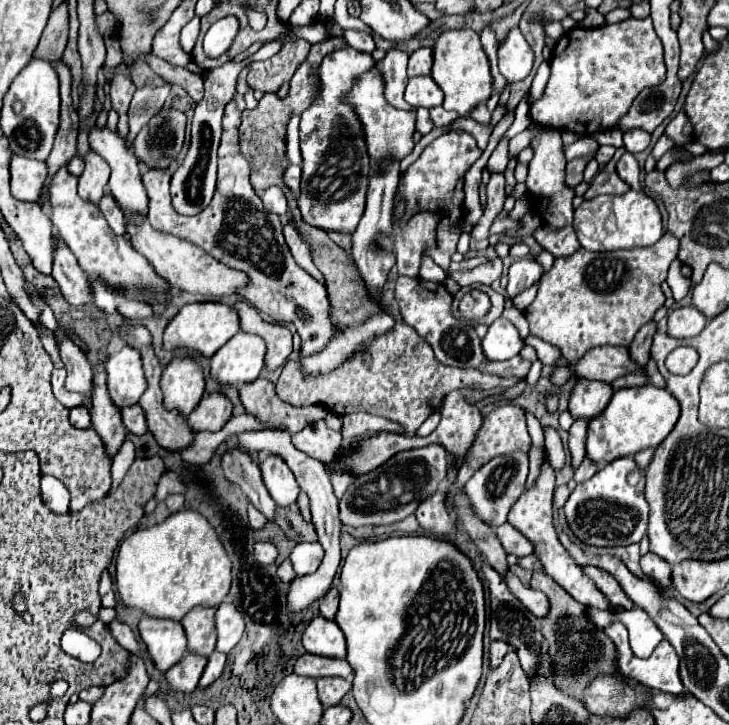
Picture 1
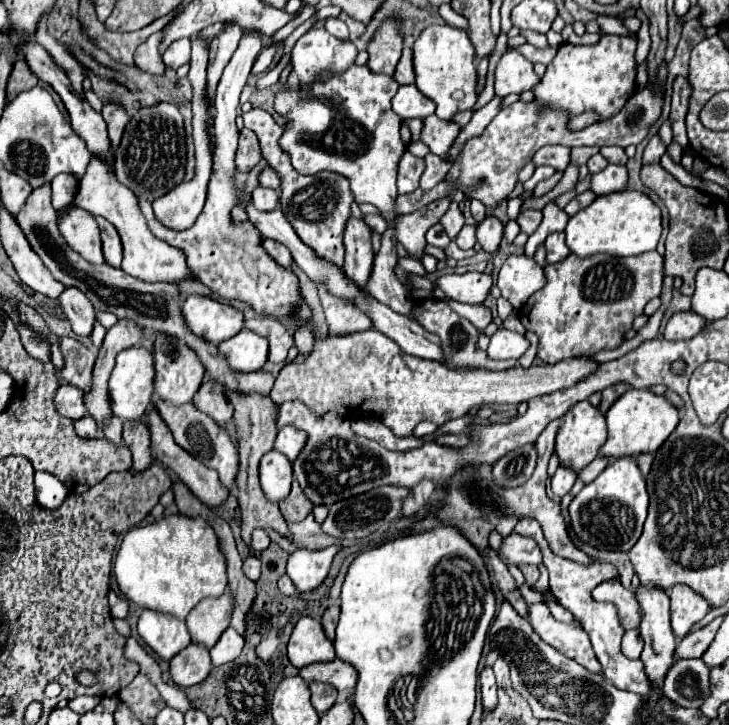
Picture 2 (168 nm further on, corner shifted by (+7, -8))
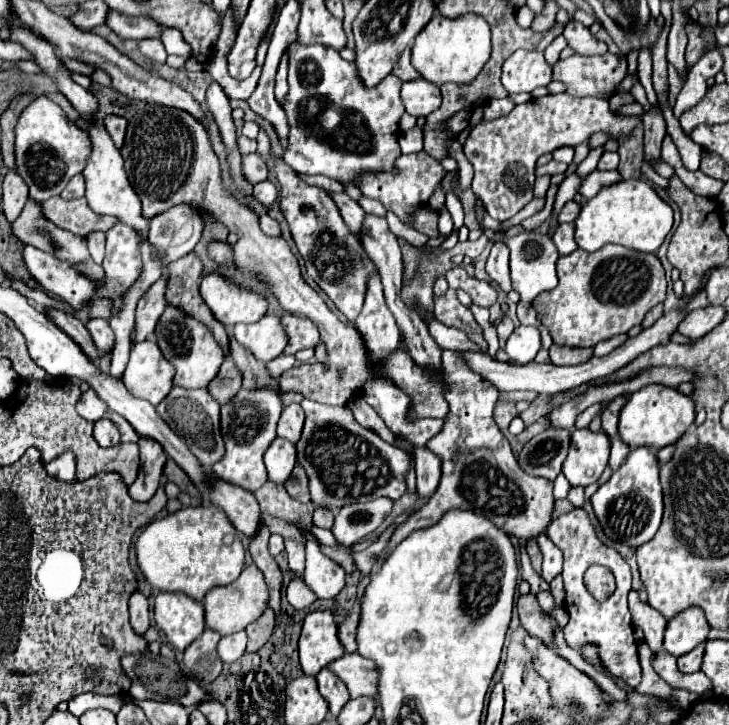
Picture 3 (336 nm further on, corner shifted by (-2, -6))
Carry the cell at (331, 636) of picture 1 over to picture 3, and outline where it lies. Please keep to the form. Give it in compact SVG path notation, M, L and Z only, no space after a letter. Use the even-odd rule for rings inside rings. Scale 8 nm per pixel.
M318 610L306 616L298 640L300 666L304 674L316 676L324 666L344 654L344 646L338 642L336 632L338 628L332 612Z

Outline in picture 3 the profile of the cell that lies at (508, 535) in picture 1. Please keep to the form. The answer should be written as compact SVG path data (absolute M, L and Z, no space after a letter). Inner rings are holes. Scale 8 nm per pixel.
M538 534L536 542L544 554L544 564L542 564L542 578L550 582L554 576L562 572L562 552L546 538L546 534Z

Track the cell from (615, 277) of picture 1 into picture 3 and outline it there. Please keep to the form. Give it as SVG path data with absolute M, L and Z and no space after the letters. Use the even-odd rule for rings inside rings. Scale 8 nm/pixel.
M606 244L602 250L586 252L576 250L574 254L558 258L558 286L554 290L542 292L534 298L532 304L538 304L538 320L548 328L558 346L578 346L578 348L594 348L598 342L604 342L616 334L626 334L632 326L642 324L646 312L666 298L666 276L664 266L656 254L644 254L636 250L626 250L622 246Z

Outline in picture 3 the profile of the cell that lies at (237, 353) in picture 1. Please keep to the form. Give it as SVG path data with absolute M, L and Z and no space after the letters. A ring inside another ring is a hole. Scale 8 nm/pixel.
M262 316L254 324L238 324L232 330L238 344L252 352L258 362L270 362L278 358L286 346L286 332L282 330L278 316Z

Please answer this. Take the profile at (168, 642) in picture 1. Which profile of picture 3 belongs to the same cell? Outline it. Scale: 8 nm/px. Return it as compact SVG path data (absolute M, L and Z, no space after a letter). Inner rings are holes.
M160 592L154 602L154 620L168 646L184 650L204 632L204 608L184 594Z

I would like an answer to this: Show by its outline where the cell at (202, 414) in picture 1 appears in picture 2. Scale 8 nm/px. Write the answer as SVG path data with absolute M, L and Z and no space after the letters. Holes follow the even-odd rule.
M205 380L201 384L201 388L197 390L193 404L201 412L209 414L219 426L225 426L225 422L229 422L233 418L233 406L227 400L225 388L221 388L221 384L217 384L217 380Z

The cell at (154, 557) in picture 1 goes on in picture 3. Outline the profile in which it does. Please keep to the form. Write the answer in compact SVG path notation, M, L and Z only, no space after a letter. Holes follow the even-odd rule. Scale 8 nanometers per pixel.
M212 504L180 508L178 512L168 514L162 520L150 522L140 532L134 550L136 550L138 568L140 568L142 576L144 576L144 580L152 588L158 588L160 592L182 592L182 594L194 598L196 602L202 602L202 598L206 596L208 590L234 582L240 576L242 568L244 568L242 540L238 538L238 534L234 530L234 526L230 524L230 520L226 516L222 516L220 510L214 508Z

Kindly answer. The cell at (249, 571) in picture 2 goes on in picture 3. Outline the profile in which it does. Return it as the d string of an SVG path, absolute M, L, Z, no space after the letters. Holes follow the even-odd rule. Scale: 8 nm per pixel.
M246 566L242 574L228 586L214 588L204 596L204 612L206 612L206 626L210 630L216 630L220 636L228 636L232 632L244 630L250 622L254 622L262 612L268 602L268 590L266 582L262 578L262 572L258 566Z

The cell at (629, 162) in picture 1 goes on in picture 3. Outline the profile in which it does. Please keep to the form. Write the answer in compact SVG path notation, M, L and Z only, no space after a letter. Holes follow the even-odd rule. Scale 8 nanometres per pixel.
M594 170L592 174L588 174L588 176L582 180L578 192L582 194L584 200L590 200L590 198L594 198L602 188L612 186L612 184L616 184L616 182L620 182L620 180L622 180L622 176L620 176L618 170L608 170L608 172Z

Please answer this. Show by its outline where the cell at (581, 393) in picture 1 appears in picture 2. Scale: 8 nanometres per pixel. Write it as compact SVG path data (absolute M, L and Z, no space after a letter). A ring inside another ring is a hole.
M587 400L585 402L579 402L575 404L565 416L563 416L563 424L557 432L557 442L555 442L555 454L559 458L559 464L561 466L569 466L573 472L579 472L579 478L589 484L593 482L599 472L609 464L609 458L607 456L597 456L599 454L599 448L601 444L605 444L607 440L607 426L605 426L605 416L595 408L591 406ZM597 456L597 458L595 458ZM595 458L595 460L593 460ZM593 460L593 462L591 462ZM591 462L591 464L589 464ZM589 464L589 466L587 466ZM587 466L587 468L585 468Z

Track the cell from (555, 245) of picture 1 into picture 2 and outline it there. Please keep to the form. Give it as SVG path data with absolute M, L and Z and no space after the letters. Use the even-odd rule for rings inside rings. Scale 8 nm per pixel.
M563 232L549 234L547 240L545 240L545 248L547 248L547 262L549 264L561 262L561 260L565 260L571 254L571 250L565 244L565 234Z

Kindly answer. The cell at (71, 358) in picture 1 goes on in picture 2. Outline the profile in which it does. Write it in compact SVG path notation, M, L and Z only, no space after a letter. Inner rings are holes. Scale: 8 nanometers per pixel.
M17 324L17 330L21 334L21 342L25 346L25 350L29 352L29 356L41 360L41 362L49 362L49 346L45 346L43 342L37 342L31 334L29 334L29 328L23 328Z

